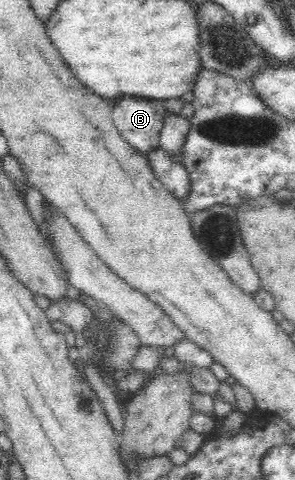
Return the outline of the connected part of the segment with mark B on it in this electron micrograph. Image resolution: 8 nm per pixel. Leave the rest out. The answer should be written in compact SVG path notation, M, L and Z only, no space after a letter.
M135 96L115 98L112 118L118 132L138 153L160 147L159 131L165 117L164 100Z

